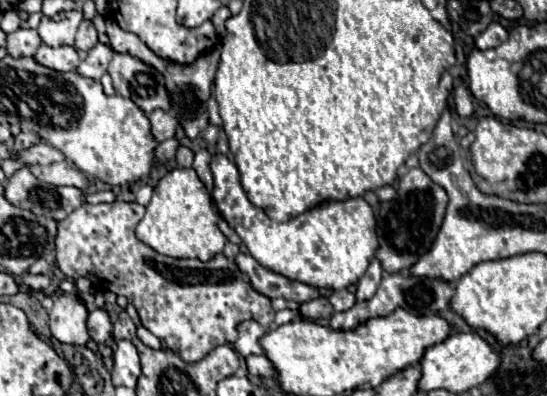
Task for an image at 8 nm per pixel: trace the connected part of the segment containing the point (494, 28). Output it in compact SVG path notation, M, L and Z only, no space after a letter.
M492 21L492 23L488 25L488 29L476 37L474 43L476 43L478 49L484 51L484 49L488 49L488 47L498 47L500 43L504 43L504 39L508 39L508 31L506 31L500 23Z

